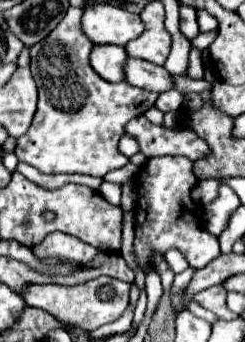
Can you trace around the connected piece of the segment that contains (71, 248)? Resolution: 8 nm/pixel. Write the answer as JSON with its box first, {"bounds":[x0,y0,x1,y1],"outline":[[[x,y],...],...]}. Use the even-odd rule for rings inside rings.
{"bounds":[32,232,101,264],"outline":[[[53,232],[51,236],[47,236],[43,240],[43,244],[39,244],[32,249],[37,258],[59,258],[59,260],[67,260],[67,262],[79,262],[79,264],[87,264],[91,262],[97,254],[101,254],[101,250],[91,248],[89,244],[81,242],[79,238],[65,234],[65,232]]]}

